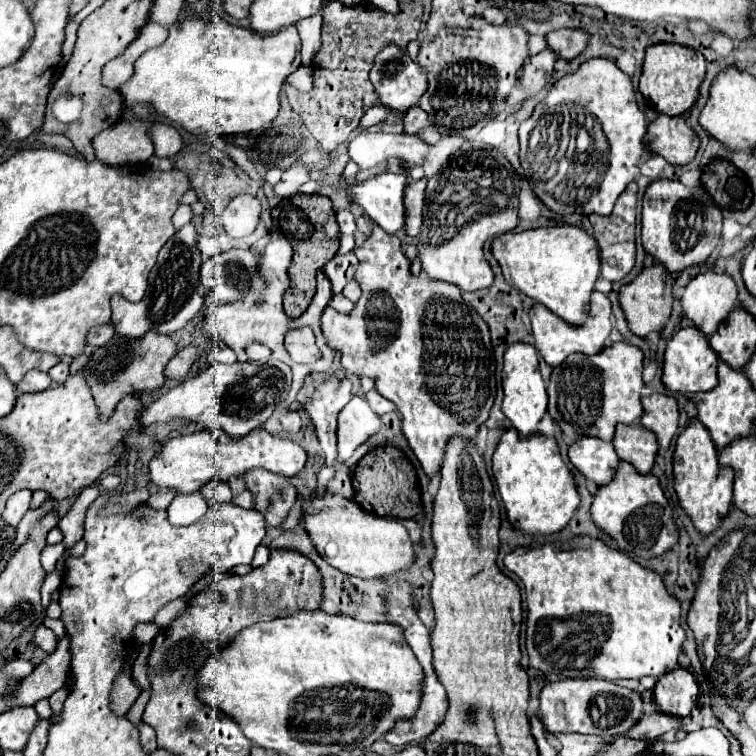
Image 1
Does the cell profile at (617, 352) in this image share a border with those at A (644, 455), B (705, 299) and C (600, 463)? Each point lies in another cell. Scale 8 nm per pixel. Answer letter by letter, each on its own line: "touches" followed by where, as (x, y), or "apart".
A: touches (623, 423)
B: apart
C: touches (591, 436)

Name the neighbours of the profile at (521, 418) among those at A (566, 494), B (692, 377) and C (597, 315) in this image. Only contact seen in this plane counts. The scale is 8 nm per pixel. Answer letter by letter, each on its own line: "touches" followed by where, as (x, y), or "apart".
A: touches (522, 435)
B: apart
C: touches (537, 350)

